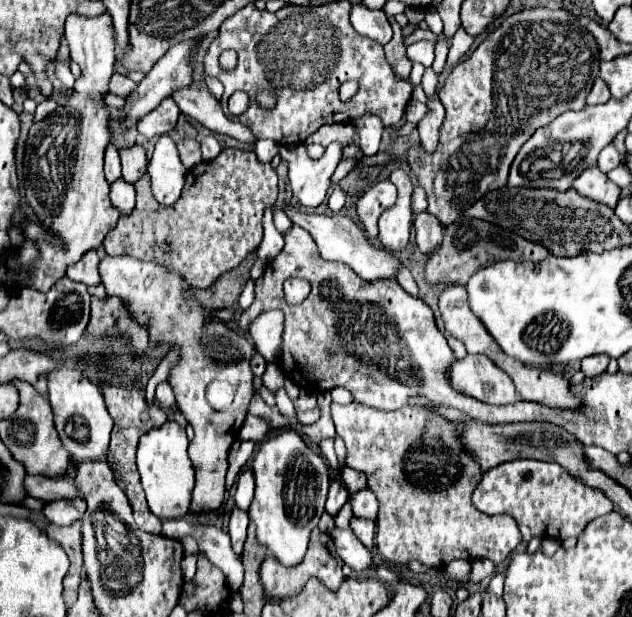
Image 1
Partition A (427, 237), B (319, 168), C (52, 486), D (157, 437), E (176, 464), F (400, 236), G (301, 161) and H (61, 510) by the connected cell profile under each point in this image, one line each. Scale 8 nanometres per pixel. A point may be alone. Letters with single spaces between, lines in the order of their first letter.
A
B G
C
D E
F
H

